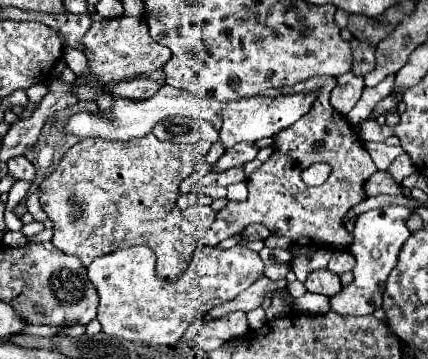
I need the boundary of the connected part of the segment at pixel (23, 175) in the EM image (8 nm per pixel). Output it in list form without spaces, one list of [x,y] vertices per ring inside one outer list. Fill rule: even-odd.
[[[25,156],[11,158],[7,166],[9,166],[9,176],[13,180],[27,180],[27,182],[35,180],[35,166]]]

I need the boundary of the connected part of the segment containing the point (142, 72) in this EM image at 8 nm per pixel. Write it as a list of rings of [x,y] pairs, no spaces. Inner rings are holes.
[[[117,16],[113,20],[93,22],[81,44],[87,56],[87,78],[93,78],[103,86],[135,76],[147,76],[165,66],[165,62],[171,58],[171,50],[167,46],[159,46],[149,36],[149,26],[143,16]]]

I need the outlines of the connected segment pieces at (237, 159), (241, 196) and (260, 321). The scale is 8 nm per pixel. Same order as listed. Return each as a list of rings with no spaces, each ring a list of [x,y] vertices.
[[[243,142],[243,144],[237,144],[235,148],[227,150],[219,162],[213,166],[213,172],[221,172],[221,170],[227,170],[227,168],[233,168],[233,166],[243,166],[245,162],[253,160],[257,156],[259,148],[255,142]]]
[[[245,182],[227,186],[227,196],[225,196],[225,198],[227,198],[227,200],[235,200],[235,202],[247,200],[247,186],[245,186]]]
[[[255,308],[255,310],[247,312],[247,320],[249,320],[249,328],[251,330],[259,330],[265,324],[265,310],[263,308]]]

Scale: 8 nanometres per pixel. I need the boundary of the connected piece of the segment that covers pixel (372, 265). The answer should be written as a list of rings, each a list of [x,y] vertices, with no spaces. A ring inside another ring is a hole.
[[[385,206],[377,210],[369,210],[361,214],[353,228],[353,244],[349,246],[351,256],[355,258],[353,266],[353,282],[345,284],[339,294],[329,298],[331,310],[339,316],[367,316],[381,308],[383,304],[383,292],[385,292],[385,280],[389,272],[395,268],[399,260],[401,246],[409,238],[409,230],[405,226],[405,220],[411,216],[409,208],[403,206]]]

